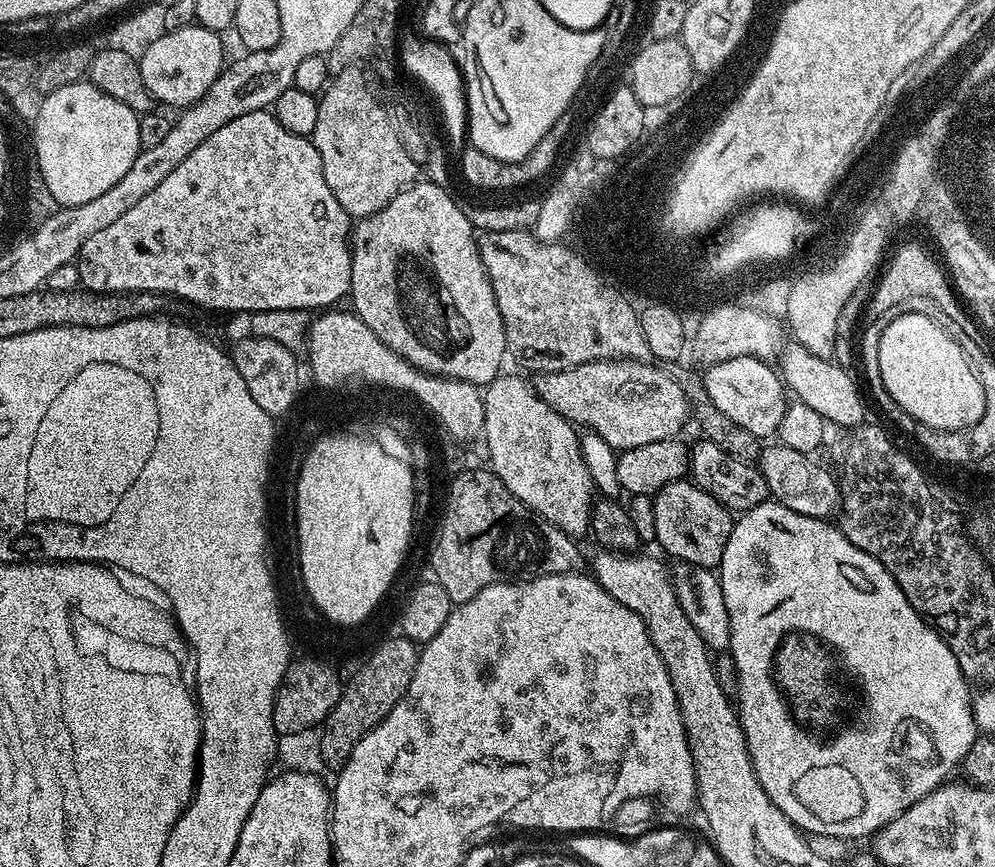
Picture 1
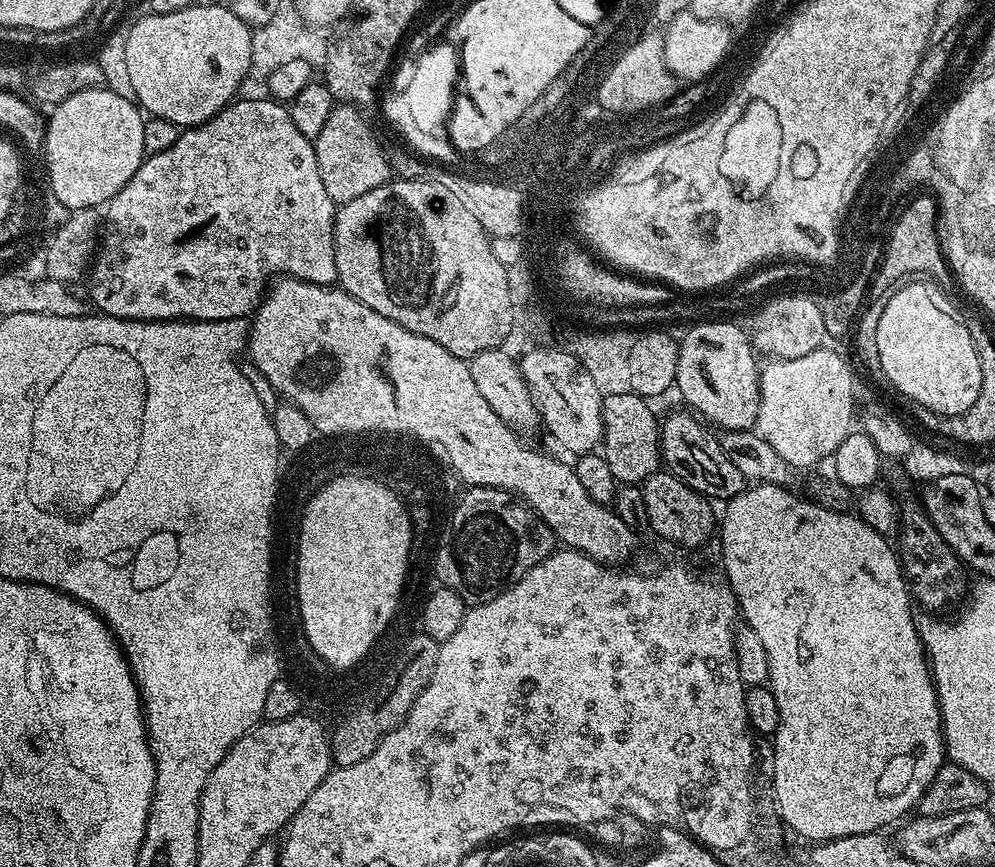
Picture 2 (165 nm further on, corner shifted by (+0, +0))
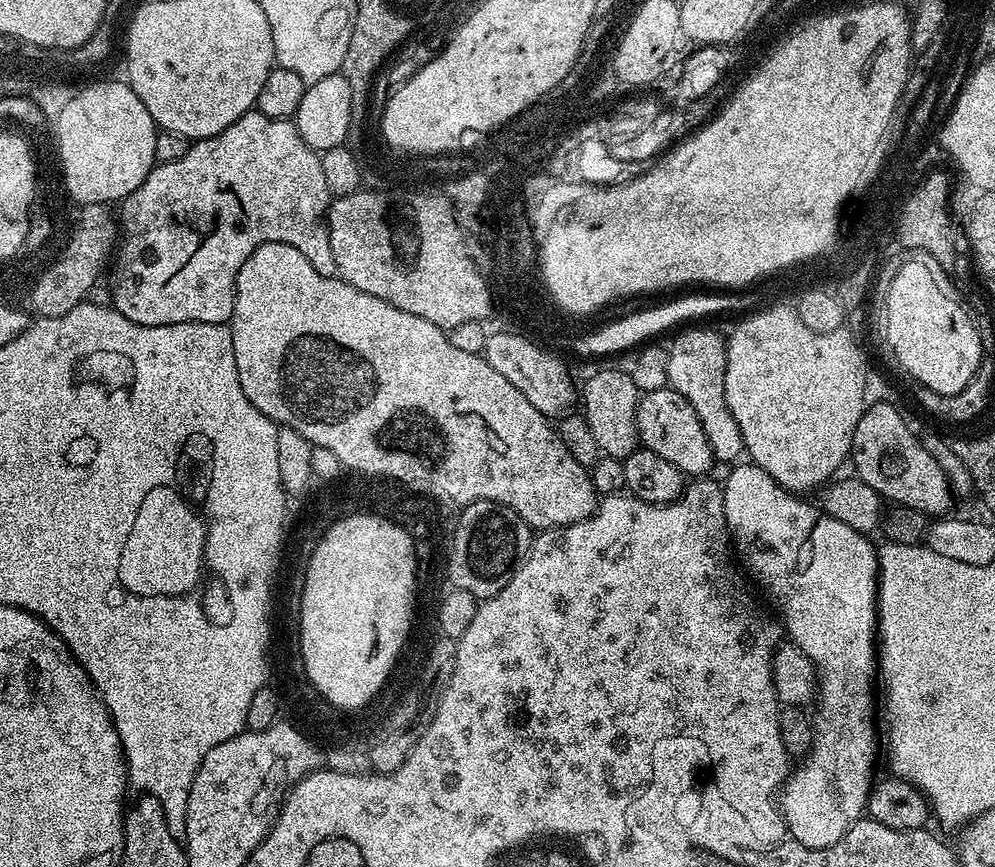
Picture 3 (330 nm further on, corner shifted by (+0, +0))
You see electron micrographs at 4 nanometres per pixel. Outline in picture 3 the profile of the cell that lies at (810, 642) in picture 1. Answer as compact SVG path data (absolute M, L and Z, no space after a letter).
M740 462L733 468L736 469L728 477L723 477L722 480L724 509L726 510L726 522L728 523L731 543L739 555L740 552L744 555L745 562L752 567L752 572L760 579L761 586L772 595L773 602L780 607L781 617L779 616L779 619L782 621L782 628L787 639L796 644L798 650L802 650L802 654L806 654L806 658L812 660L818 677L818 699L814 704L816 712L814 711L812 749L808 751L807 756L797 763L800 764L797 768L795 765L794 770L789 771L788 779L785 780L783 789L778 796L778 807L780 815L784 818L787 835L791 839L802 842L802 846L825 848L834 842L838 842L838 838L842 838L842 834L846 834L846 830L850 830L855 826L857 820L865 815L868 806L868 790L874 780L872 763L876 760L876 720L872 717L872 683L875 680L877 683L878 680L878 601L876 598L880 575L878 548L877 545L874 546L868 541L871 539L865 533L846 526L846 522L838 522L838 518L826 514L815 503L807 504L804 501L807 499L789 492L778 482L774 482L774 478L770 478L770 474L766 474L766 470L762 470L758 465L751 462Z

